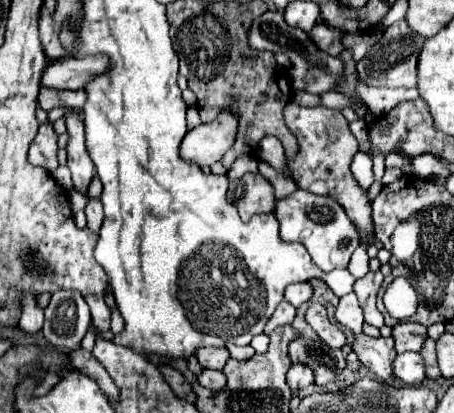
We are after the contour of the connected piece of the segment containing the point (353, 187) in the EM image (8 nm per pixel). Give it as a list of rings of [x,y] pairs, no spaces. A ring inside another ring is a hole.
[[[294,102],[286,104],[284,112],[286,126],[298,138],[298,156],[288,160],[290,172],[298,188],[314,192],[318,196],[334,198],[356,224],[360,234],[360,244],[370,244],[374,236],[374,220],[372,220],[372,202],[368,198],[368,190],[364,190],[352,176],[350,164],[354,154],[358,152],[358,142],[352,136],[346,118],[338,110],[330,110],[324,106],[304,108]]]

